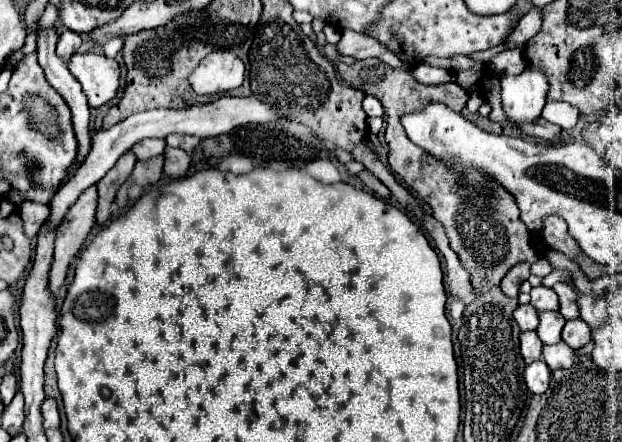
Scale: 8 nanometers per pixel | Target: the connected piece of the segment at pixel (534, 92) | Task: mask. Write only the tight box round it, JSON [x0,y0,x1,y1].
[500,65,548,125]

